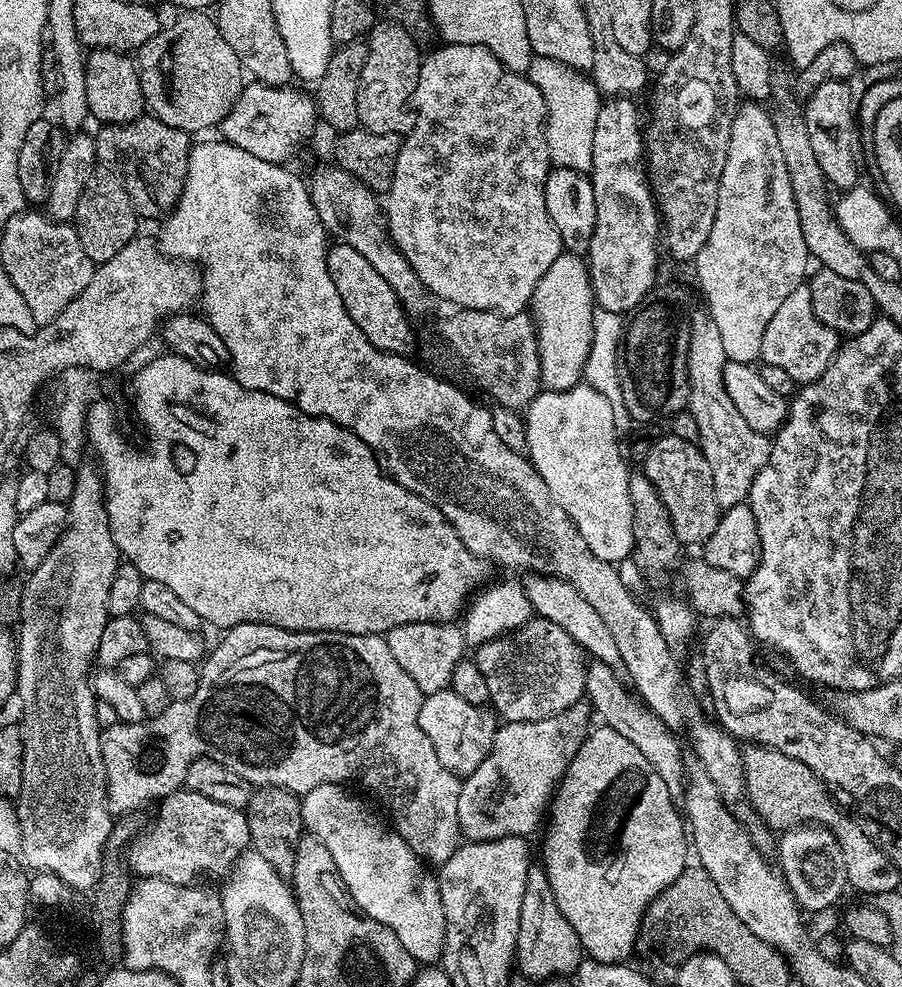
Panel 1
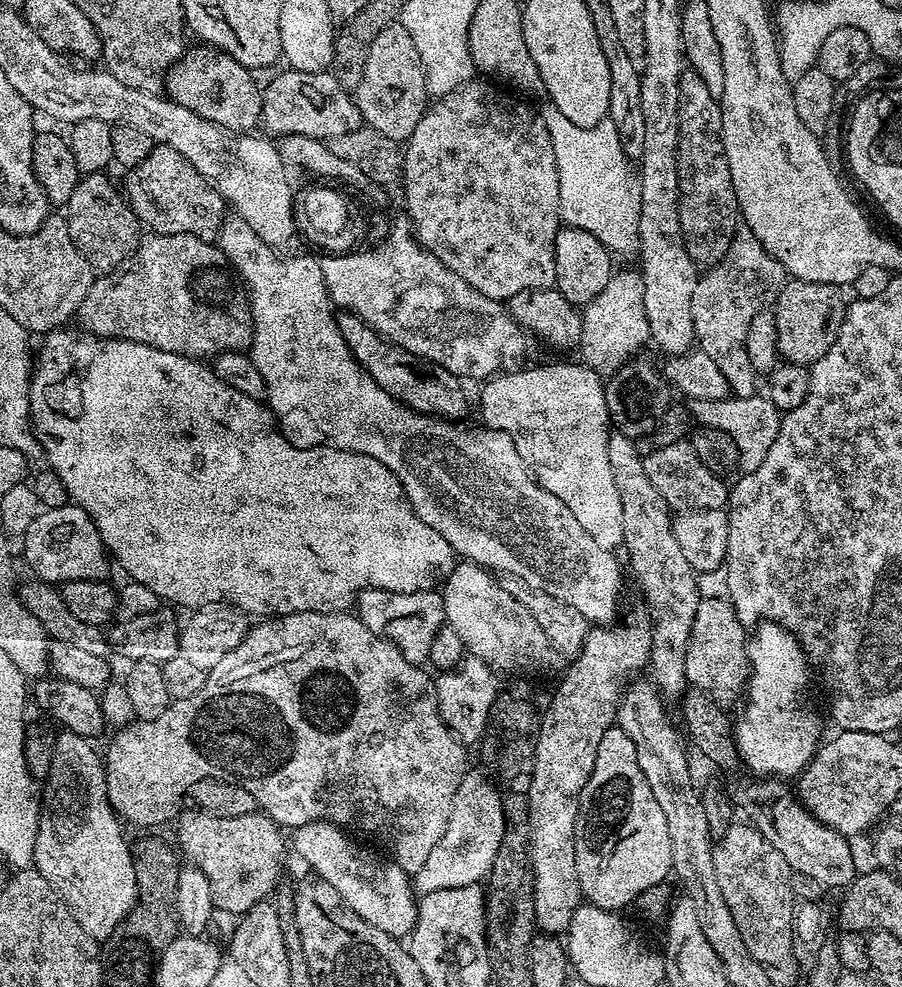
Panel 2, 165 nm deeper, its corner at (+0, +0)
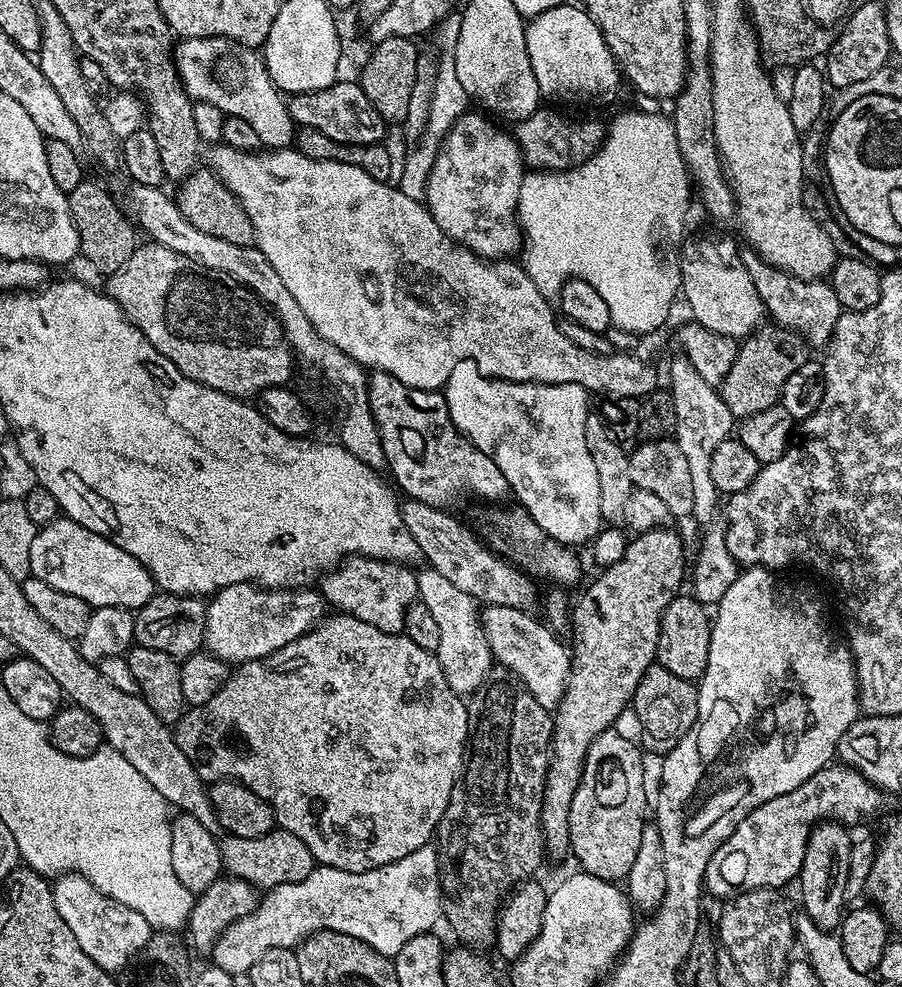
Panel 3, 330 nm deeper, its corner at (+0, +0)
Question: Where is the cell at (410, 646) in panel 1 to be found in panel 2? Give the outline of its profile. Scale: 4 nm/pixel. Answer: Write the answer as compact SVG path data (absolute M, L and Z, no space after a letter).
M367 588L357 596L354 605L355 615L359 616L368 629L376 636L391 640L396 648L413 666L428 664L430 650L438 630L445 624L444 597L439 591L430 592L391 592L381 588Z

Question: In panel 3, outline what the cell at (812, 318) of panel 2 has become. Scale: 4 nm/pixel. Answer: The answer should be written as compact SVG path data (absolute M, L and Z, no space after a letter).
M779 326L771 327L761 327L739 345L730 370L719 381L720 397L736 418L753 416L767 408L777 407L786 378L790 378L798 366L810 359L809 349L791 331Z

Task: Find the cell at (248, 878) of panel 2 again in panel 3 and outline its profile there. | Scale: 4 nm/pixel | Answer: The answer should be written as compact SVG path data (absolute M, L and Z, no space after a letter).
M273 830L262 838L238 838L231 834L219 841L220 863L233 877L240 877L256 890L271 890L278 884L297 884L312 872L314 861L310 850L294 834Z

